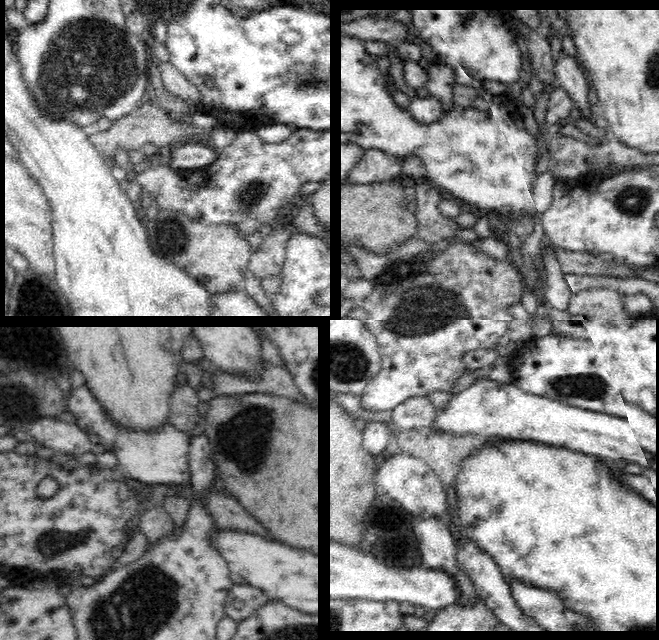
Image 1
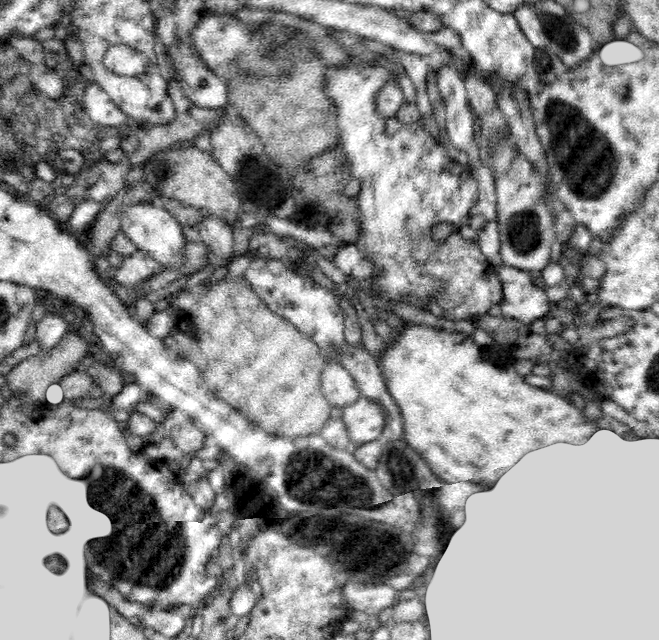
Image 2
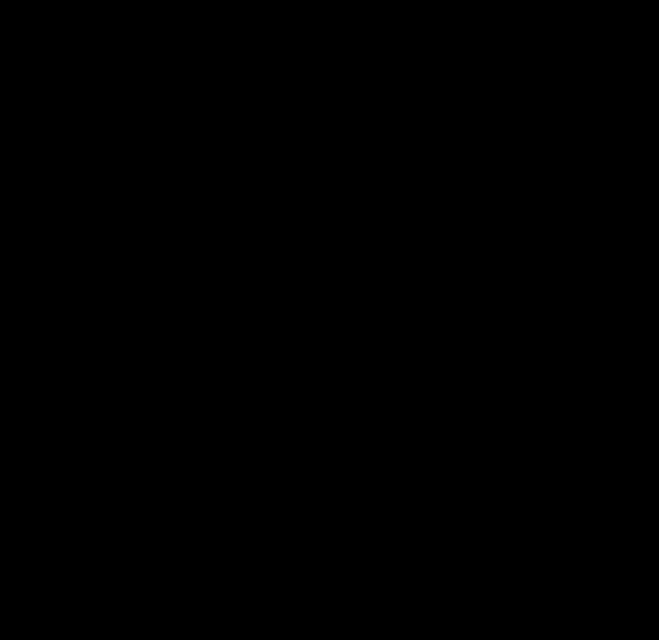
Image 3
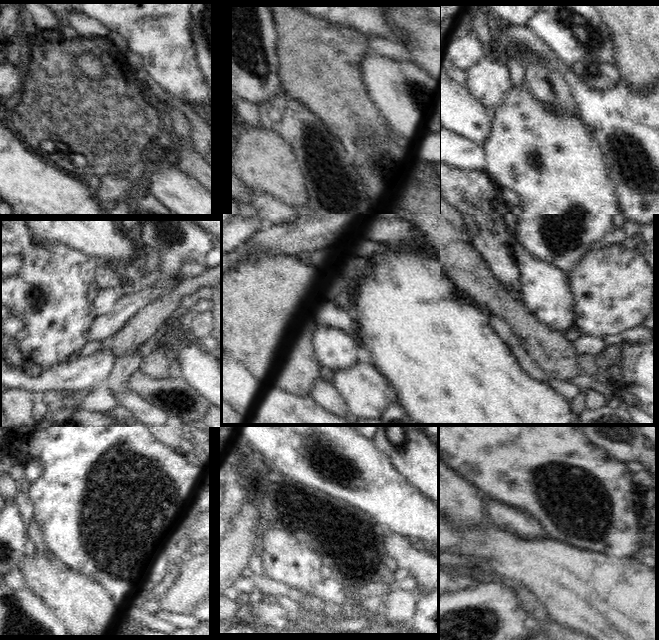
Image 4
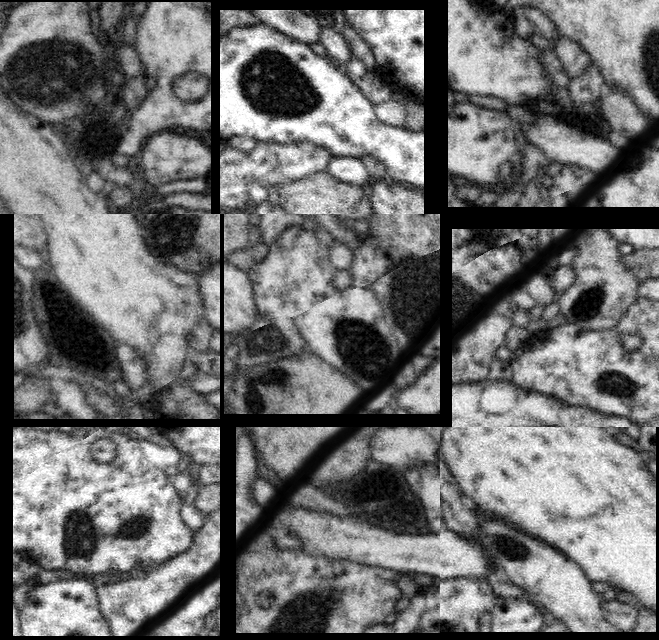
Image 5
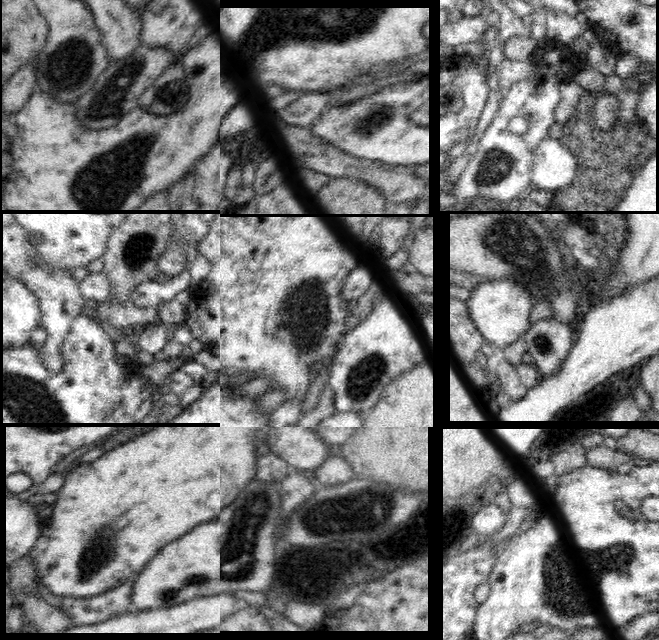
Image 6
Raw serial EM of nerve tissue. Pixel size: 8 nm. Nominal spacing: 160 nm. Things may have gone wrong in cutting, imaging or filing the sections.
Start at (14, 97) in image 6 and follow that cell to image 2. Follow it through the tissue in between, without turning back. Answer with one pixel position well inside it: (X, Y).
(649, 17)

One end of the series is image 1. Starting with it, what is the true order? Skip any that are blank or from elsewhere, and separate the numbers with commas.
1, 5, 6, 2, 4

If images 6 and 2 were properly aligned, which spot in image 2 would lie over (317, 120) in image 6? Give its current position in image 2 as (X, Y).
(351, 43)

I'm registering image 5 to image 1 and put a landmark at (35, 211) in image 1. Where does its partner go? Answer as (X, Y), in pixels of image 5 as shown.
(34, 217)

